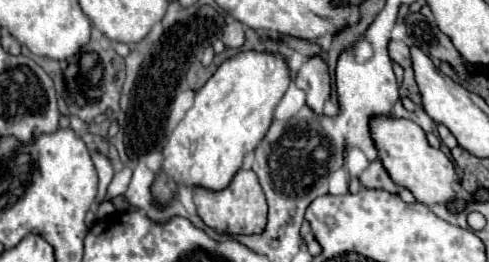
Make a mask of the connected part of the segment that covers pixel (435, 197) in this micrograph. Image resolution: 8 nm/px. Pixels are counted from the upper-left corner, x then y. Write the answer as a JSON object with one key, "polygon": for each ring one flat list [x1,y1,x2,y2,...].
{"polygon":[[395,117,375,119,371,121,371,133,375,137,379,157,387,173,391,175,391,179,401,187,407,187,419,203,425,203,425,205,445,203,447,205,457,197,453,185,459,181,459,175,451,159,441,149,435,149,427,143,425,131,417,123,409,119,395,119]]}

